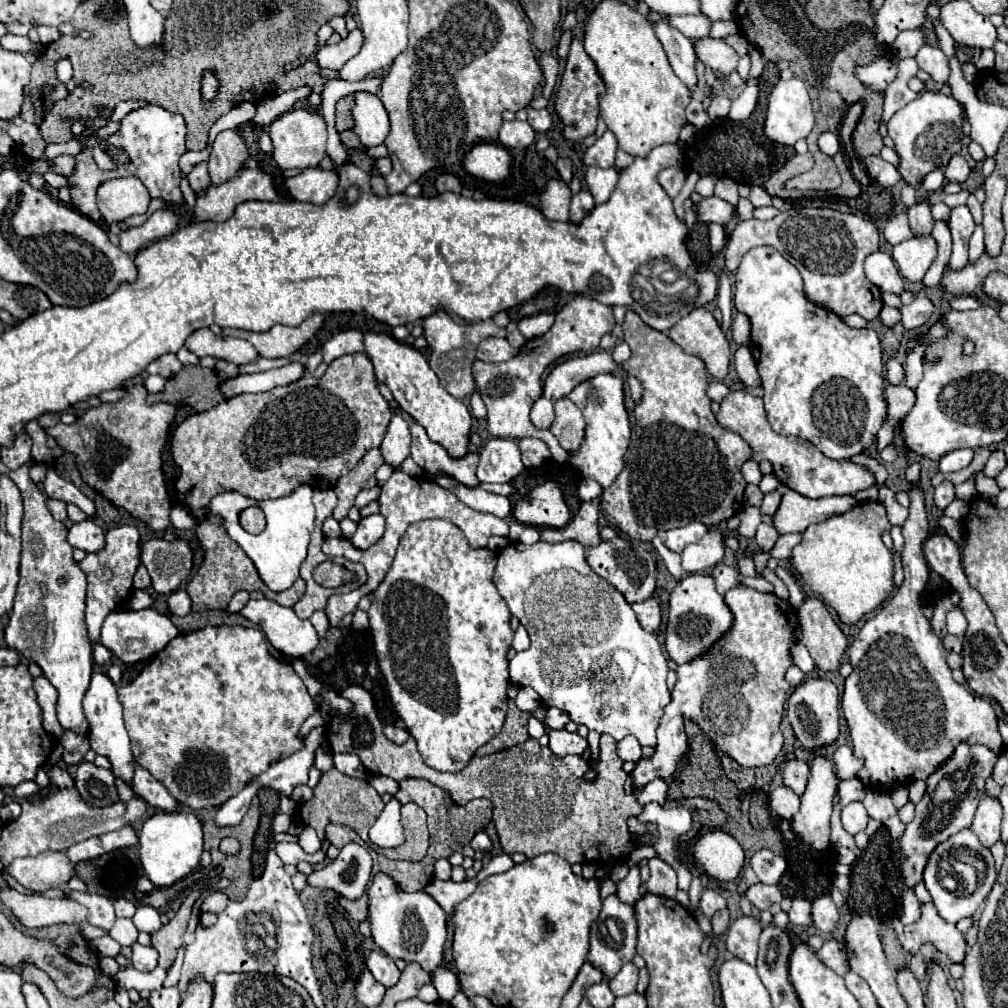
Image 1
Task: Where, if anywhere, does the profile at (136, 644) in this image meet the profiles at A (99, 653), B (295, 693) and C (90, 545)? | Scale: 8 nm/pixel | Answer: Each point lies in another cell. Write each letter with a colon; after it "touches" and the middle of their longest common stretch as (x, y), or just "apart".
A: touches (106, 648)
B: touches (161, 648)
C: apart

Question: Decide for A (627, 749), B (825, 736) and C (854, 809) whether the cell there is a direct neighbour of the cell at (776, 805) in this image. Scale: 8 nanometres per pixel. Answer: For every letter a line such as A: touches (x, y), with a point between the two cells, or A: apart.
A: apart
B: apart
C: apart

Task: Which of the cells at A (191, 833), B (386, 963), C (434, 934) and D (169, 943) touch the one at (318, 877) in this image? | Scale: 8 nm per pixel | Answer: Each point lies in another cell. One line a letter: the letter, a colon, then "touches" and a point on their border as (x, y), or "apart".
A: apart
B: apart
C: touches (369, 886)
D: apart

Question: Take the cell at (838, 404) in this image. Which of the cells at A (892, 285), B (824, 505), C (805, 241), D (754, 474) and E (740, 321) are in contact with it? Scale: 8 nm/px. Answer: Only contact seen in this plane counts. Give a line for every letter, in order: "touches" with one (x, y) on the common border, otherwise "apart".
A: apart
B: apart
C: touches (798, 272)
D: apart
E: touches (749, 324)

